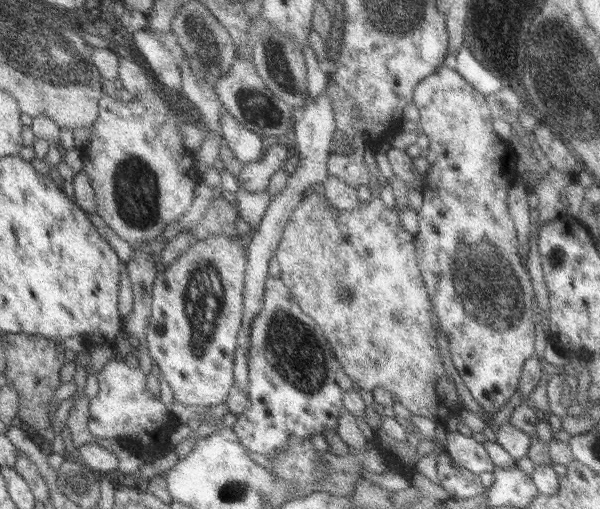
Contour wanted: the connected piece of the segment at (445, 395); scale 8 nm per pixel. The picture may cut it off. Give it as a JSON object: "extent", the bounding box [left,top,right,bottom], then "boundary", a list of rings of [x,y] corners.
{"extent":[274,145,465,424],"boundary":[[[365,145],[363,152],[364,165],[369,177],[370,199],[368,199],[368,203],[362,203],[356,209],[350,209],[350,211],[336,211],[336,209],[329,207],[322,194],[315,193],[311,189],[305,192],[298,205],[290,213],[288,221],[284,224],[280,241],[274,252],[280,269],[280,277],[278,279],[286,286],[288,293],[292,296],[294,303],[298,304],[302,313],[305,313],[316,324],[316,327],[319,327],[330,352],[332,352],[332,356],[334,356],[340,369],[346,374],[351,383],[358,385],[364,391],[372,391],[374,387],[380,387],[380,389],[388,391],[391,396],[394,395],[396,403],[400,403],[411,415],[426,417],[426,419],[431,419],[436,423],[445,424],[449,417],[458,416],[460,411],[465,408],[462,406],[458,394],[456,394],[452,378],[446,374],[444,365],[442,365],[442,356],[436,343],[436,329],[432,326],[431,303],[416,263],[413,236],[402,229],[396,213],[392,209],[386,209],[385,204],[379,197],[380,188],[375,176],[378,170],[374,160],[376,150],[376,148]]]}

